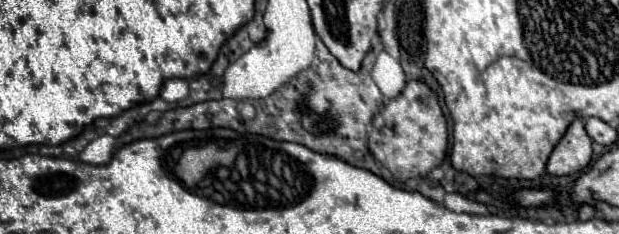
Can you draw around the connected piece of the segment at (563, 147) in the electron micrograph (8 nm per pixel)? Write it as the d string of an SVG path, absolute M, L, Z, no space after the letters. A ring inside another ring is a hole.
M576 118L562 140L552 150L546 172L550 176L570 176L584 170L592 160L592 140L584 130L584 122Z

